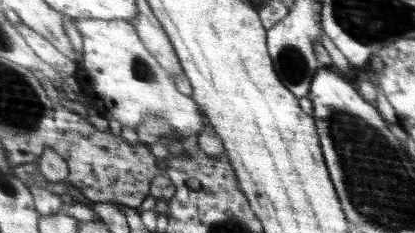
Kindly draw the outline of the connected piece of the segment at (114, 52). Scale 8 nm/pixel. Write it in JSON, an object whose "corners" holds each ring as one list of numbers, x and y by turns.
{"corners":[[75,18,73,23,84,37,80,65,73,75,98,114,134,129,149,118,159,118,183,138,203,130,197,102,175,88,173,78,165,74,165,69,148,52,132,23,93,18]]}

